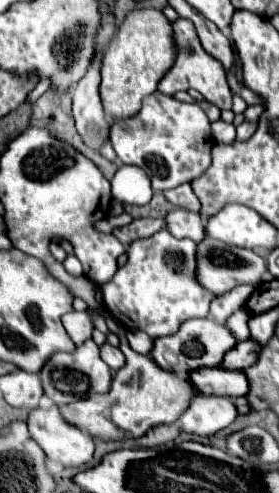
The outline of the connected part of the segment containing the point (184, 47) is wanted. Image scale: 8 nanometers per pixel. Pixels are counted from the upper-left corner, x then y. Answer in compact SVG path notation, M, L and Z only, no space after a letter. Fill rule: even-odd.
M176 19L174 21L174 45L176 45L174 67L168 69L168 73L160 79L158 91L162 91L164 95L174 95L176 91L196 89L204 95L206 101L210 101L218 109L230 109L232 107L232 93L230 93L228 83L226 83L224 67L220 61L216 61L212 55L208 55L204 51L202 43L198 41L198 35L196 35L192 21L188 21L188 19Z

